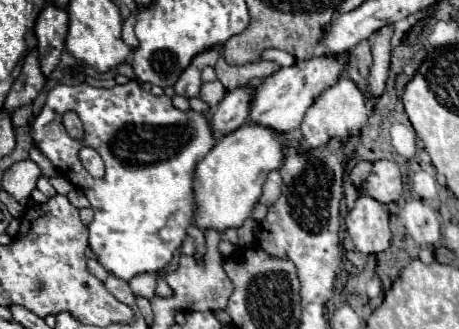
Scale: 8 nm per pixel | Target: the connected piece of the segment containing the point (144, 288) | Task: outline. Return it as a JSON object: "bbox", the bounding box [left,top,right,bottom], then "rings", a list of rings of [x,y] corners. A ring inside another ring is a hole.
{"bbox":[130,275,156,299],"rings":[[[138,275],[130,283],[132,293],[136,297],[146,297],[146,299],[152,299],[154,297],[154,287],[156,287],[156,277],[154,275]]]}

